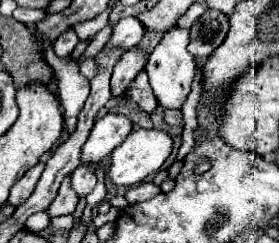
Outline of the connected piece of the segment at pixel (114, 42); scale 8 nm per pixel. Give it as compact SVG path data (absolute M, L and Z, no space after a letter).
M134 16L122 18L122 20L116 24L116 28L114 28L114 34L112 34L110 42L106 44L106 48L108 48L108 46L132 48L132 46L136 46L136 44L142 40L144 32L146 32L144 24L142 24L140 20L136 20Z

